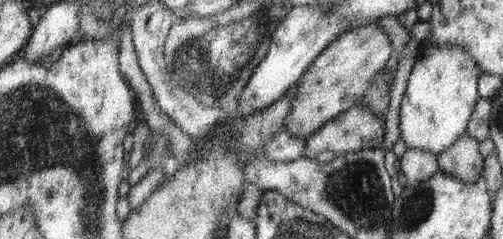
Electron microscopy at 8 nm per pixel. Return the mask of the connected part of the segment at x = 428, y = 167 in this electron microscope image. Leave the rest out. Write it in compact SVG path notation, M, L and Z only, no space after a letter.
M411 148L400 158L400 161L408 185L429 178L440 171L438 155L429 151Z

